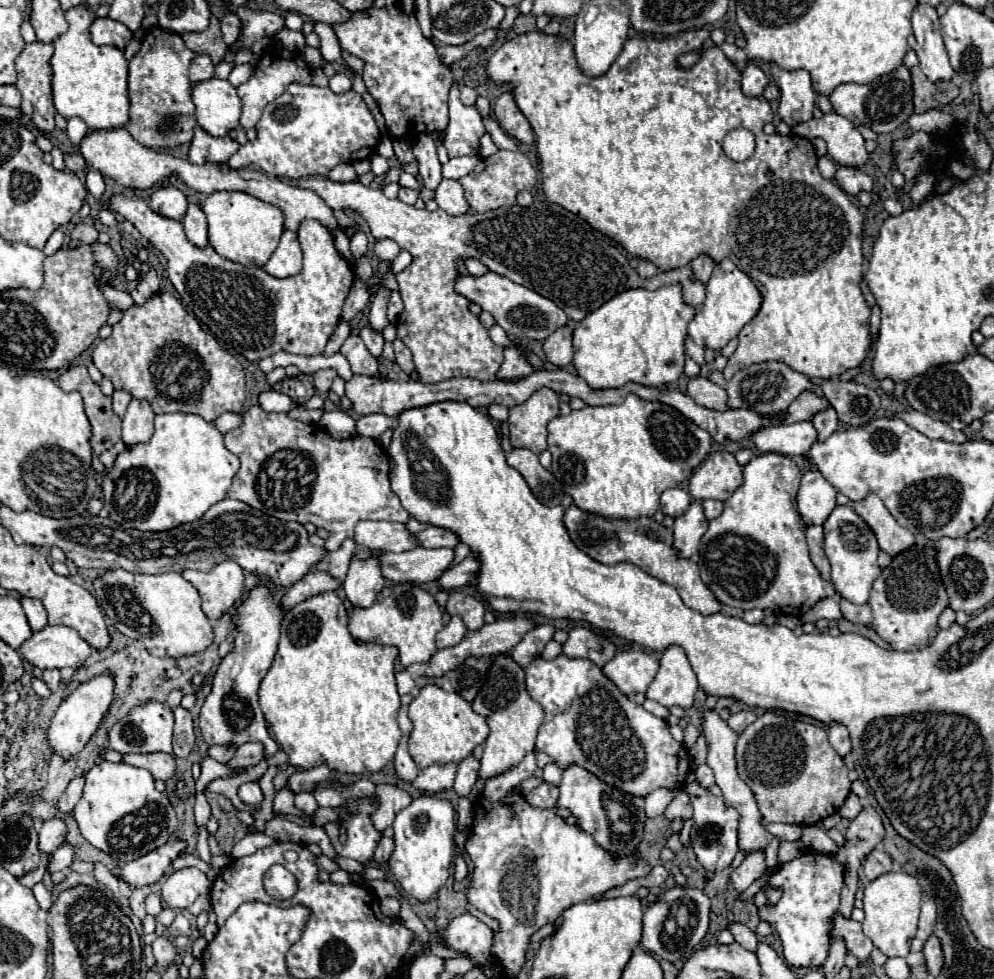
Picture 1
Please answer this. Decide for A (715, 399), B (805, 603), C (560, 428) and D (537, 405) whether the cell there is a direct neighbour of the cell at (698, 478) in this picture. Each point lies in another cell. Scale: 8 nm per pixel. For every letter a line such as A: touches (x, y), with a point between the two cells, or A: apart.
A: apart
B: touches (737, 486)
C: touches (696, 467)
D: apart

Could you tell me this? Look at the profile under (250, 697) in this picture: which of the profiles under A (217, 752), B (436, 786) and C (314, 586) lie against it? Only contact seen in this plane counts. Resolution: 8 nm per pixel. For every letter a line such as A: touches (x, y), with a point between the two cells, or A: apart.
A: touches (223, 745)
B: apart
C: touches (280, 606)

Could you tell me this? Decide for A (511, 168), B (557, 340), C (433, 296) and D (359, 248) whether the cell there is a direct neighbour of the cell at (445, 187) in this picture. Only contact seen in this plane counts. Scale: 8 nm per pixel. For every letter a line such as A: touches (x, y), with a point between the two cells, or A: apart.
A: touches (464, 195)
B: apart
C: touches (451, 214)
D: apart

